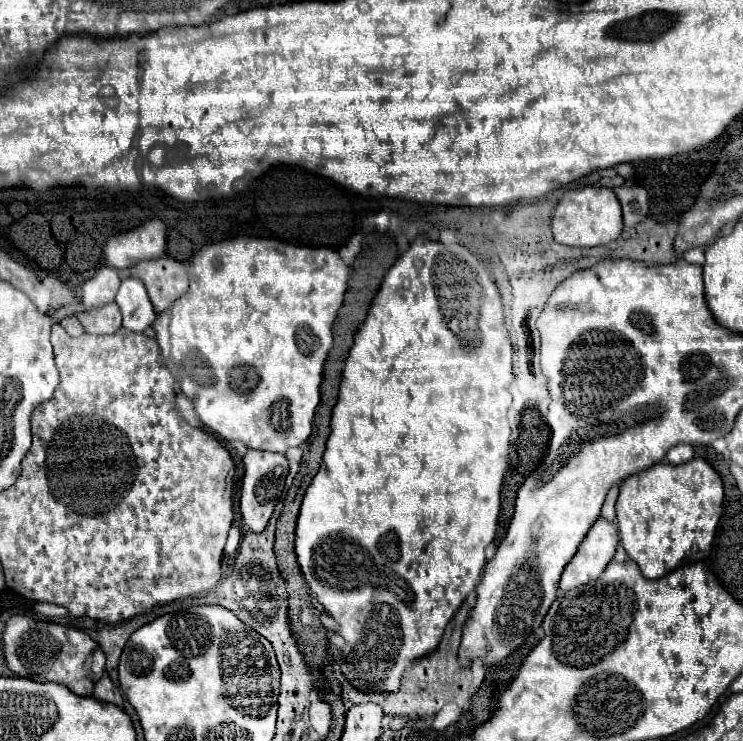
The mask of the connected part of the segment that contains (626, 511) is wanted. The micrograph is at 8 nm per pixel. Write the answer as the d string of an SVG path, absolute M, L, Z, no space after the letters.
M694 457L682 465L672 465L666 461L656 463L646 469L646 473L636 473L624 479L624 483L620 485L620 495L616 503L620 543L628 551L628 557L640 565L640 571L646 579L660 579L676 567L696 563L710 553L718 521L722 517L722 499L722 479L702 457Z

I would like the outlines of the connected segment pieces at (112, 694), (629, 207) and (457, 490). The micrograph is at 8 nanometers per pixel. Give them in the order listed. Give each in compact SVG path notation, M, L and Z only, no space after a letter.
M104 675L96 687L94 687L94 699L102 701L102 703L114 703L118 707L124 707L124 697L122 691L108 679L108 675Z
M640 185L614 187L614 193L622 205L624 227L638 225L648 215L648 193Z
M420 235L386 273L384 285L376 293L368 317L360 325L354 347L346 359L338 403L334 405L332 413L332 433L326 443L324 467L320 467L310 487L306 489L296 523L294 551L310 591L316 595L318 603L322 603L324 611L330 613L338 623L336 633L346 641L346 645L340 649L340 667L350 685L360 691L390 693L400 689L400 681L404 669L408 669L408 663L430 655L440 645L446 625L454 617L456 609L474 591L476 579L480 579L482 567L486 563L484 549L496 537L500 487L508 467L508 447L518 437L518 429L510 429L508 425L508 407L512 403L510 383L513 375L513 345L508 337L503 302L500 299L503 296L500 282L502 280L496 280L491 273L484 271L478 257L474 257L464 245L442 245Z

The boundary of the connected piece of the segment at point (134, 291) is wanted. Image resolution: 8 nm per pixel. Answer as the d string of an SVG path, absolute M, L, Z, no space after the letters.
M128 277L122 281L120 291L116 295L116 303L122 311L122 327L130 331L144 331L152 325L152 319L156 319L154 307L148 299L146 287L140 279Z

